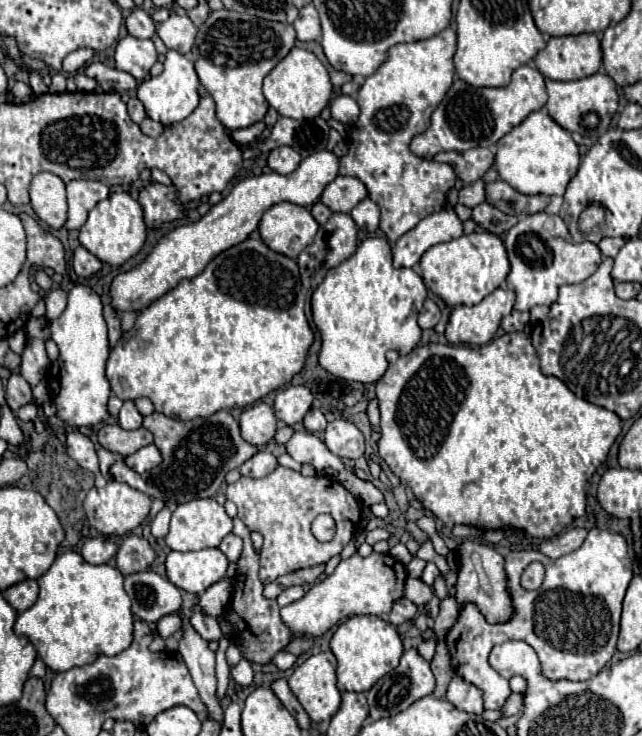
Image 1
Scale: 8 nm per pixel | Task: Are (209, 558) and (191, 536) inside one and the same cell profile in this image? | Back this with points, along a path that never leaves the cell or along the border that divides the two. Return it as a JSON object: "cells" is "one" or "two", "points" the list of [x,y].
{"cells":"two","points":[[172,550],[188,553],[201,551],[201,549],[219,548]]}

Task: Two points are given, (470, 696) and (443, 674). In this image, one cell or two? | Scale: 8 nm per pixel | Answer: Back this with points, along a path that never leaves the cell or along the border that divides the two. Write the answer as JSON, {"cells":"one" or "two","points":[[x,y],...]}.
{"cells":"two","points":[[445,698],[449,683],[451,682],[451,679],[454,677],[455,674]]}

